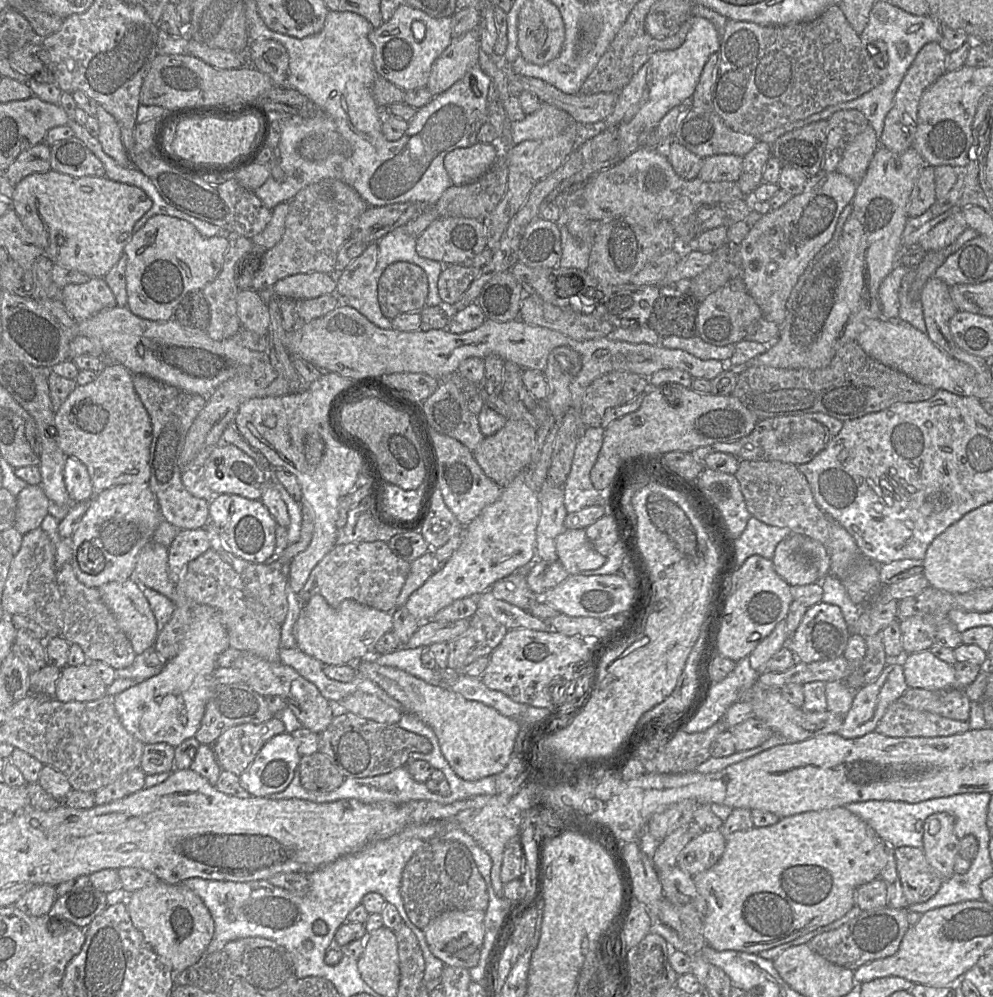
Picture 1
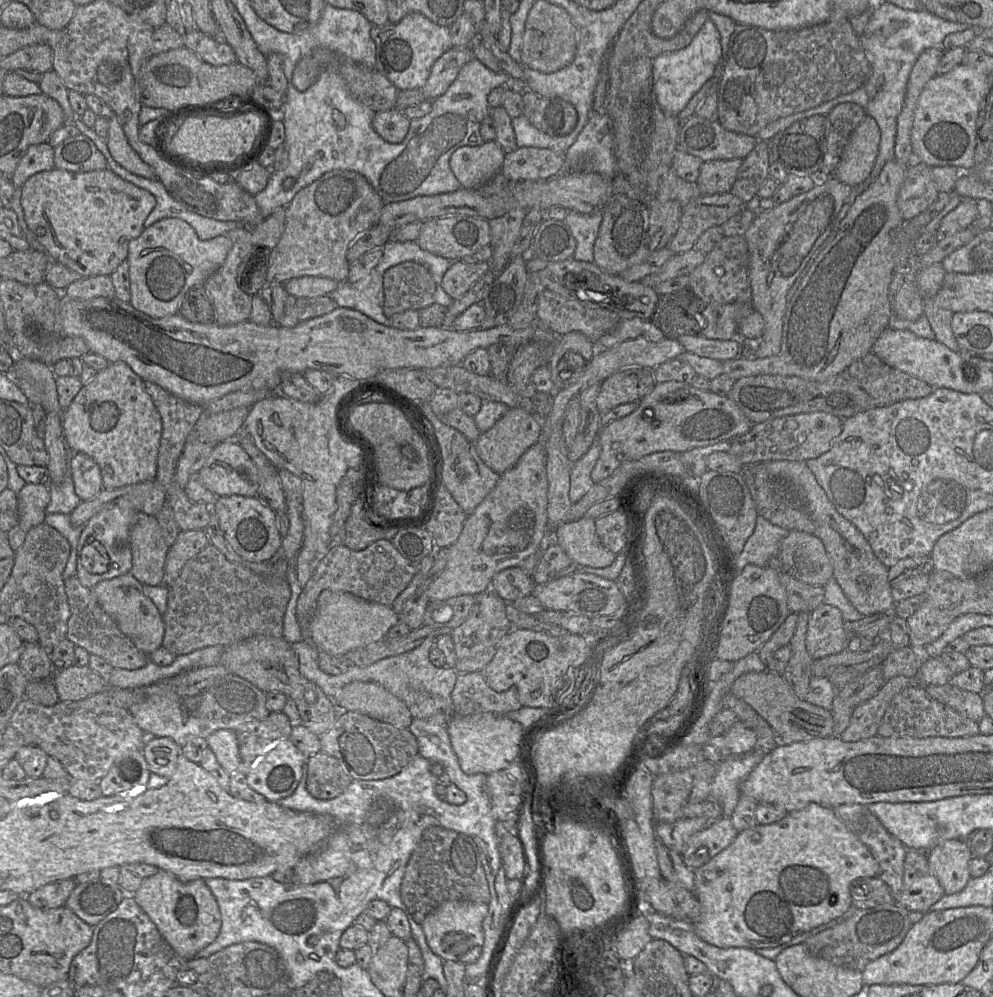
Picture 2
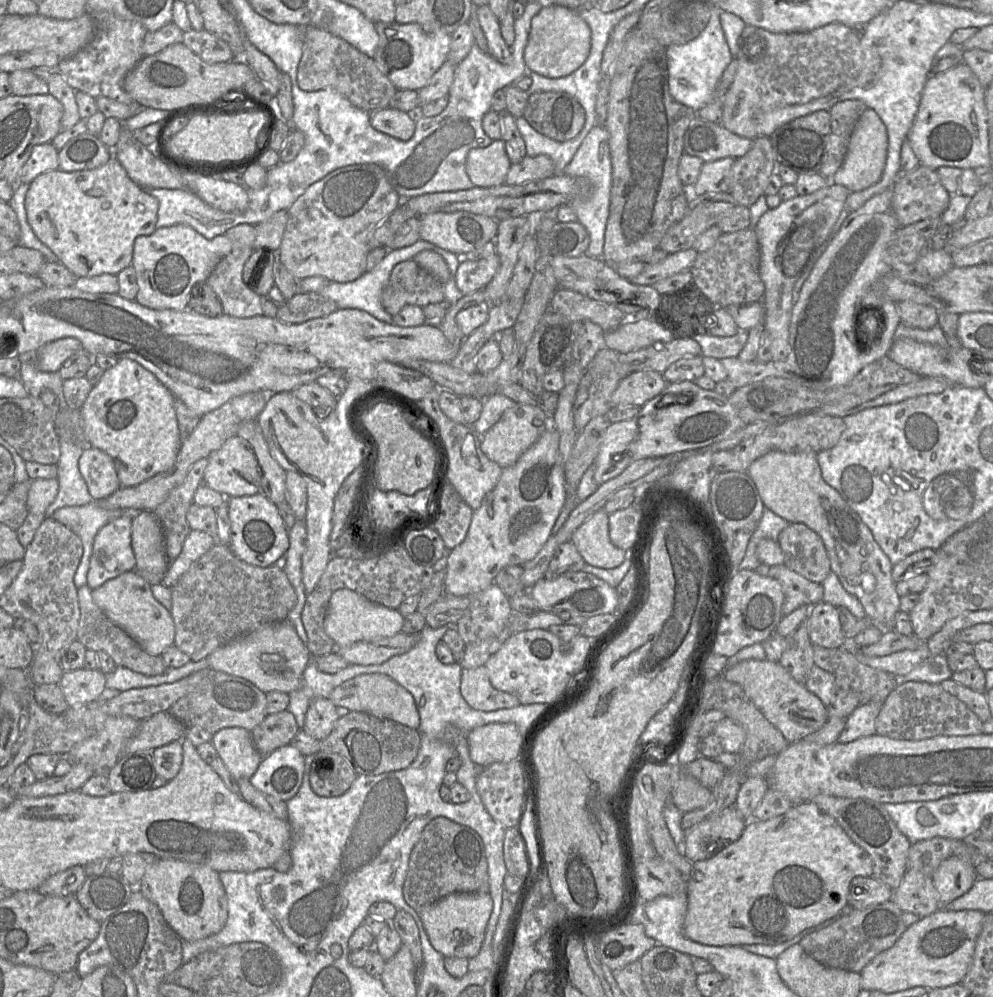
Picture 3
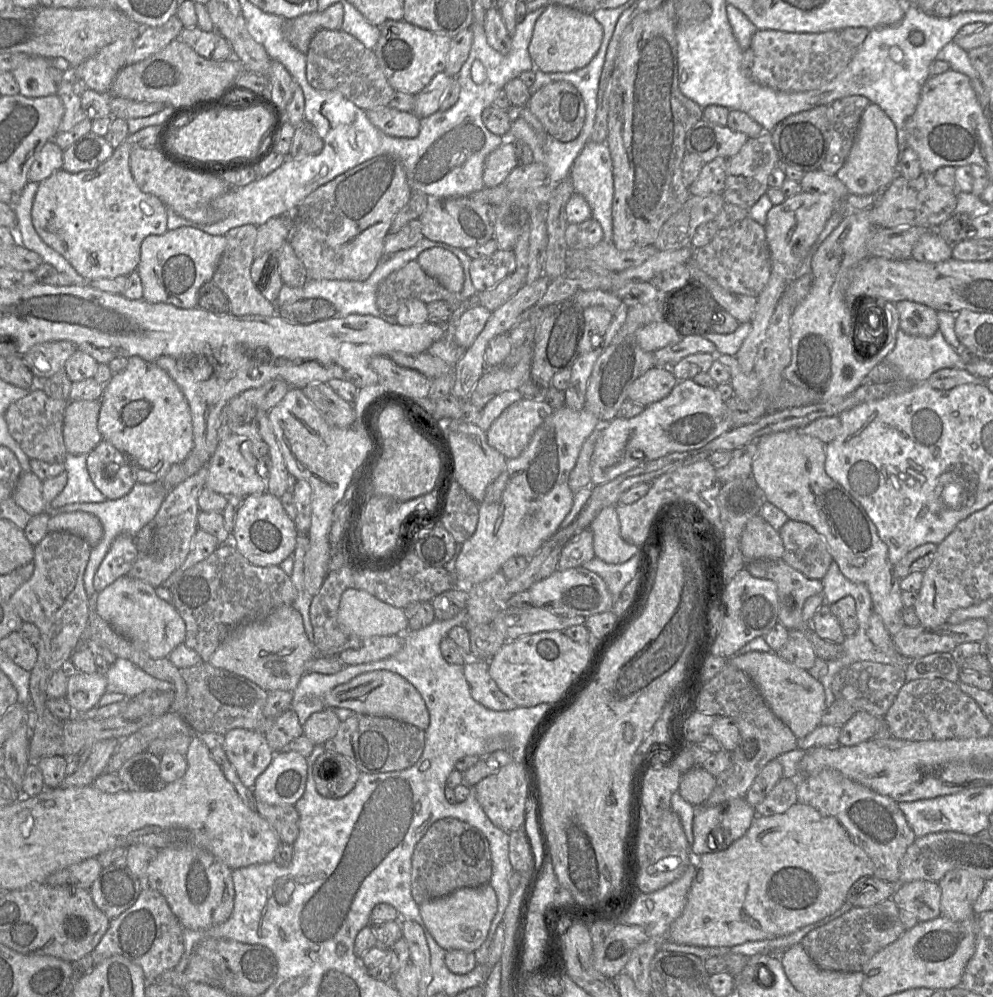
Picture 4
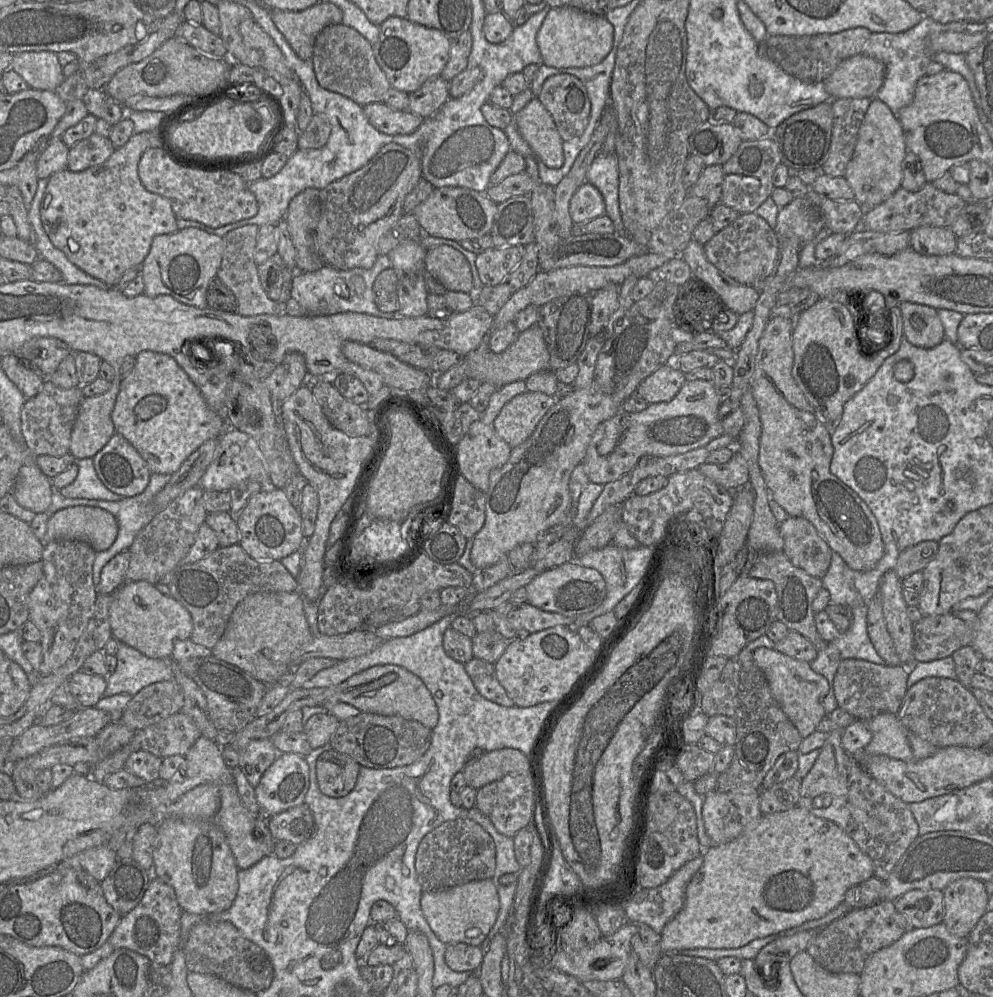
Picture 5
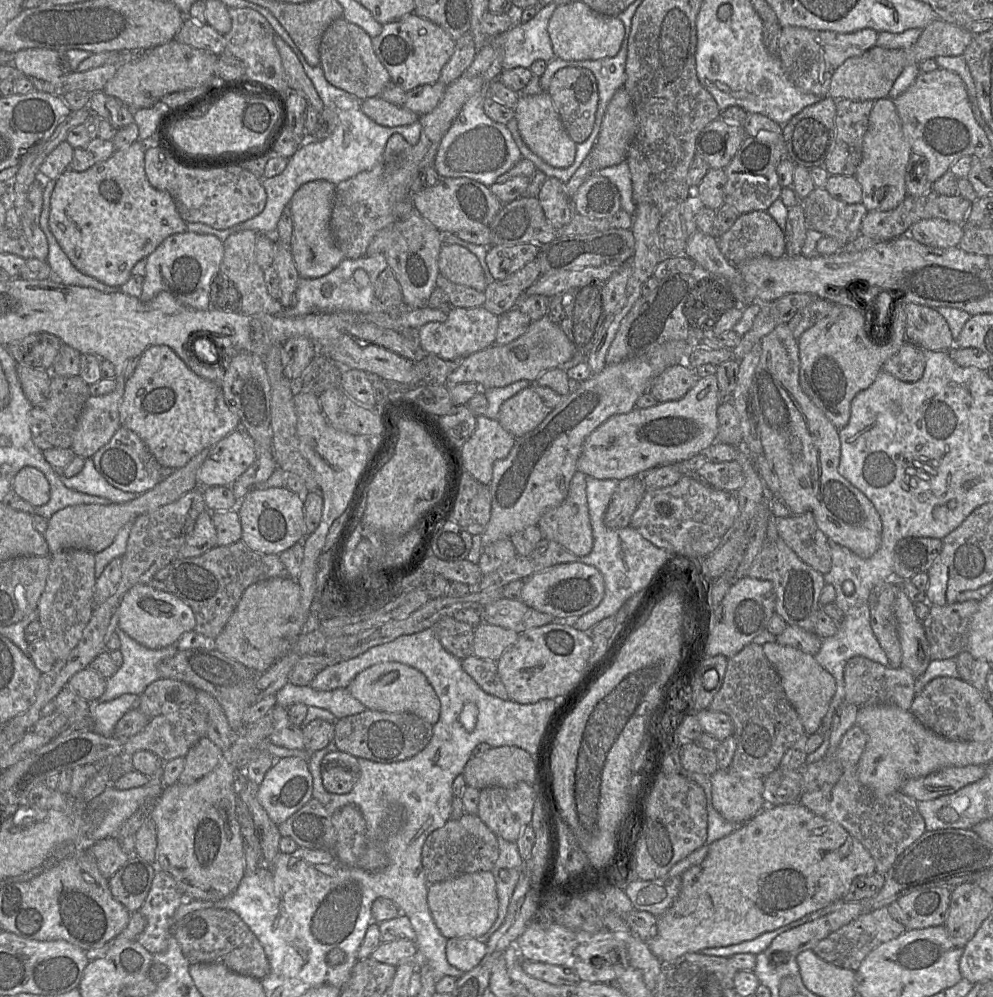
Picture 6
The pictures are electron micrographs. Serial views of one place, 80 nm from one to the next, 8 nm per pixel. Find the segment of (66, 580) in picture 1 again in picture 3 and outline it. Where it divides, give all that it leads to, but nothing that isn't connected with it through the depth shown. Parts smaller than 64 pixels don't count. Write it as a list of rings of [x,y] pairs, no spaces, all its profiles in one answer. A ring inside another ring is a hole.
[[[87,585],[77,588],[77,597],[80,609],[77,641],[87,649],[107,653],[117,666],[126,667],[134,672],[146,676],[154,676],[166,671],[167,667],[161,656],[151,656],[147,654],[122,628],[111,622],[105,616],[101,609],[94,603],[92,590]]]

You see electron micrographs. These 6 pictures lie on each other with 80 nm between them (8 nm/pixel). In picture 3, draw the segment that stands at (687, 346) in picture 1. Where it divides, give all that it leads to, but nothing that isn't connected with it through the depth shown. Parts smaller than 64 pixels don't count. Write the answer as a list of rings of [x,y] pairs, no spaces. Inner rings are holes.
[[[738,330],[737,334],[729,337],[717,337],[710,334],[695,335],[693,339],[701,346],[701,356],[713,357],[718,360],[738,357],[744,348],[749,331]]]

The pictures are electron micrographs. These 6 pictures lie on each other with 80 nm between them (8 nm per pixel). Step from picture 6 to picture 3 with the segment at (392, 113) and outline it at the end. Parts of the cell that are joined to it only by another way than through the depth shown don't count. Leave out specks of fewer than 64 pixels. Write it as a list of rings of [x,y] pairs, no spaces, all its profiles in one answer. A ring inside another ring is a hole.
[[[386,107],[369,113],[370,124],[381,133],[402,141],[409,140],[414,134],[416,121],[407,112]]]

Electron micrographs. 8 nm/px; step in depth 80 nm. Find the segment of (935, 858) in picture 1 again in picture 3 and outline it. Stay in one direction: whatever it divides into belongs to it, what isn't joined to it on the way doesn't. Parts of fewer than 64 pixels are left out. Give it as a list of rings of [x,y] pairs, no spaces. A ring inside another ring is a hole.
[[[954,856],[942,861],[932,874],[940,907],[969,891],[977,878],[975,867],[965,859]]]

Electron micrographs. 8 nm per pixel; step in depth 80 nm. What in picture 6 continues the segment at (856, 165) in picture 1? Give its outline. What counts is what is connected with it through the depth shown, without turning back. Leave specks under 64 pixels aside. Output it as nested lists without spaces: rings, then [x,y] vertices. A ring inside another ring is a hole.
[[[888,97],[875,100],[863,139],[862,159],[854,174],[862,189],[861,202],[868,211],[889,211],[904,200],[905,171],[911,154],[893,100]]]

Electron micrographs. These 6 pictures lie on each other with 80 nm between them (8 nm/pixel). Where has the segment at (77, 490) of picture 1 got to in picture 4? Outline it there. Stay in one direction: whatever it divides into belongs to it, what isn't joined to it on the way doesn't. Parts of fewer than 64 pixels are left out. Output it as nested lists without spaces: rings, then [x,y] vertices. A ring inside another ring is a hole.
[[[102,440],[87,454],[86,465],[92,482],[106,500],[125,496],[136,484],[125,456],[108,441]]]

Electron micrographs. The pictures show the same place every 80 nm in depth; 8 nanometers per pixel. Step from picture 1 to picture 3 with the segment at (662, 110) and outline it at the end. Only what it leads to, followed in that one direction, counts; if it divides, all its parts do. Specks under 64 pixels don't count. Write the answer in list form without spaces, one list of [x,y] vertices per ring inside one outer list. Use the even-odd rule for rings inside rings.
[[[712,7],[707,25],[696,38],[685,44],[666,48],[670,94],[677,102],[696,112],[718,98],[716,86],[734,58],[721,26],[720,11],[724,10]]]

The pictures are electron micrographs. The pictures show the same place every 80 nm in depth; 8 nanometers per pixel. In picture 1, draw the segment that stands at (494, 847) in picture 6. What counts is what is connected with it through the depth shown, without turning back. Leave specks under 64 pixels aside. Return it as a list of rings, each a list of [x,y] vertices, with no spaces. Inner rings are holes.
[[[438,841],[412,856],[406,864],[401,881],[401,897],[411,922],[423,930],[431,920],[448,910],[483,910],[488,906],[486,883],[480,874],[470,850],[456,841]]]

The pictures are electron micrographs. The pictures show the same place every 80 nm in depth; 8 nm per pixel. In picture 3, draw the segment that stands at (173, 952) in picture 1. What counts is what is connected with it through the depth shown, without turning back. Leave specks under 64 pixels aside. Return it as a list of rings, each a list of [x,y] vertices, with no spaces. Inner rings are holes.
[[[159,859],[147,867],[135,888],[155,904],[169,927],[183,940],[196,941],[222,930],[228,918],[225,889],[219,873],[208,866],[173,859]]]

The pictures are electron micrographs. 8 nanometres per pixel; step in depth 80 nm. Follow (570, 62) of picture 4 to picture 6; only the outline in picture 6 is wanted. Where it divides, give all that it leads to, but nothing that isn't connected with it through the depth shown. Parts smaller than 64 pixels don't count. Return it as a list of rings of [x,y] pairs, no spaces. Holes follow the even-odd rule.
[[[582,2],[560,5],[554,10],[548,24],[556,58],[566,61],[598,60],[614,57],[620,50],[625,27],[617,17],[601,15]]]

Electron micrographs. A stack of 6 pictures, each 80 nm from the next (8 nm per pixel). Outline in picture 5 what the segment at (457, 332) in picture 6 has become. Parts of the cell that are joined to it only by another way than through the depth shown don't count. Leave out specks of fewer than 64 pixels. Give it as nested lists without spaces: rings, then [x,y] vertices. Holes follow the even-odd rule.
[[[475,304],[469,310],[454,312],[442,329],[421,333],[418,344],[468,355],[479,346],[492,324],[493,316],[482,306]]]

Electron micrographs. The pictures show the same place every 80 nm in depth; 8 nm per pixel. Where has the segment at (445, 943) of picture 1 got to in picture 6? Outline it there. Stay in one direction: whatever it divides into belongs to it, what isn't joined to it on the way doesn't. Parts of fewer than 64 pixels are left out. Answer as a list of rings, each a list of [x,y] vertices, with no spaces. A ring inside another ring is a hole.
[[[477,871],[431,884],[427,890],[427,903],[437,928],[445,938],[479,939],[497,918],[499,901],[495,879],[491,871]]]

